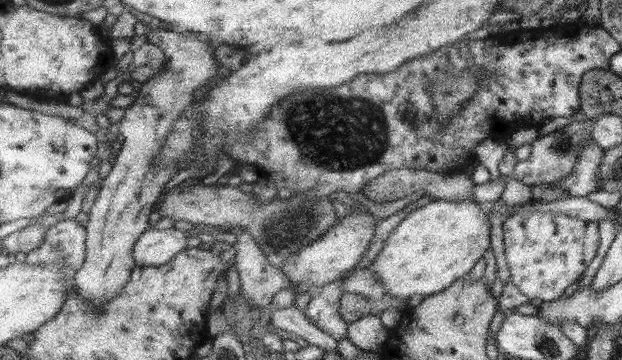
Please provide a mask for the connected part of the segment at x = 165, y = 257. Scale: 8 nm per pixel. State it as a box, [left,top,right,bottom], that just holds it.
[135,228,191,267]

